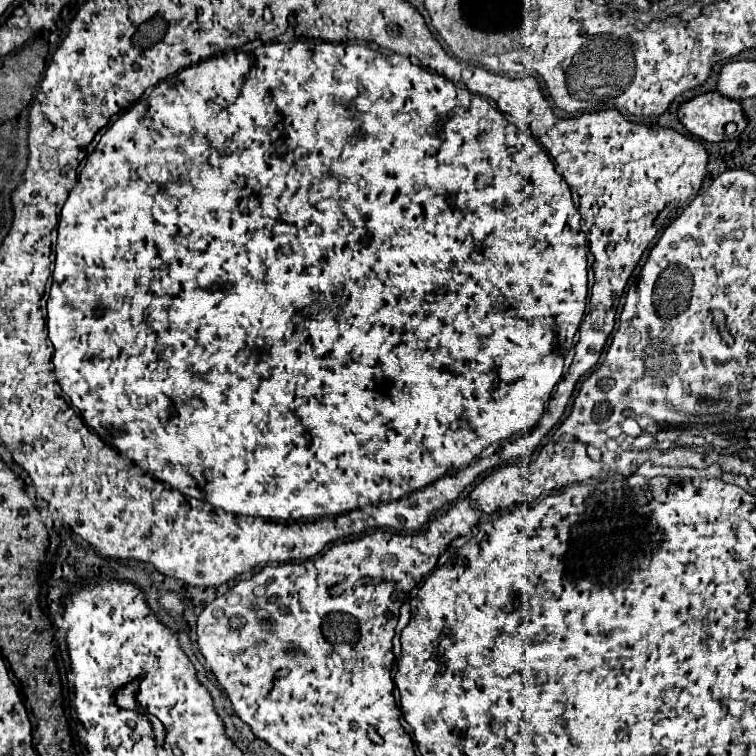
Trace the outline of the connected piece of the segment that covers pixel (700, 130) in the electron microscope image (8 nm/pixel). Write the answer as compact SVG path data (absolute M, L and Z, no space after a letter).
M718 91L698 95L692 101L682 103L678 109L678 117L692 135L710 143L724 141L724 127L728 123L736 123L740 133L748 125L748 117L742 105Z

